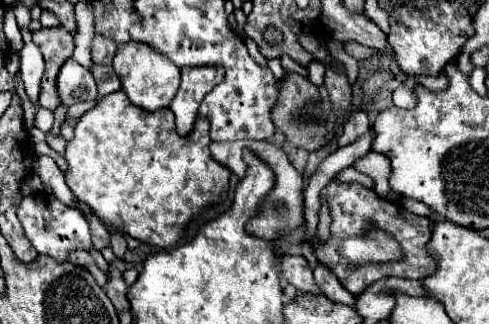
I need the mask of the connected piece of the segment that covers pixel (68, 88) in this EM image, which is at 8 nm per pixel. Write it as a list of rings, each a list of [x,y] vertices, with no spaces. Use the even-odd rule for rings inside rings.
[[[67,59],[59,73],[59,97],[63,105],[73,105],[81,101],[97,101],[97,85],[89,69],[79,65],[75,59]]]

